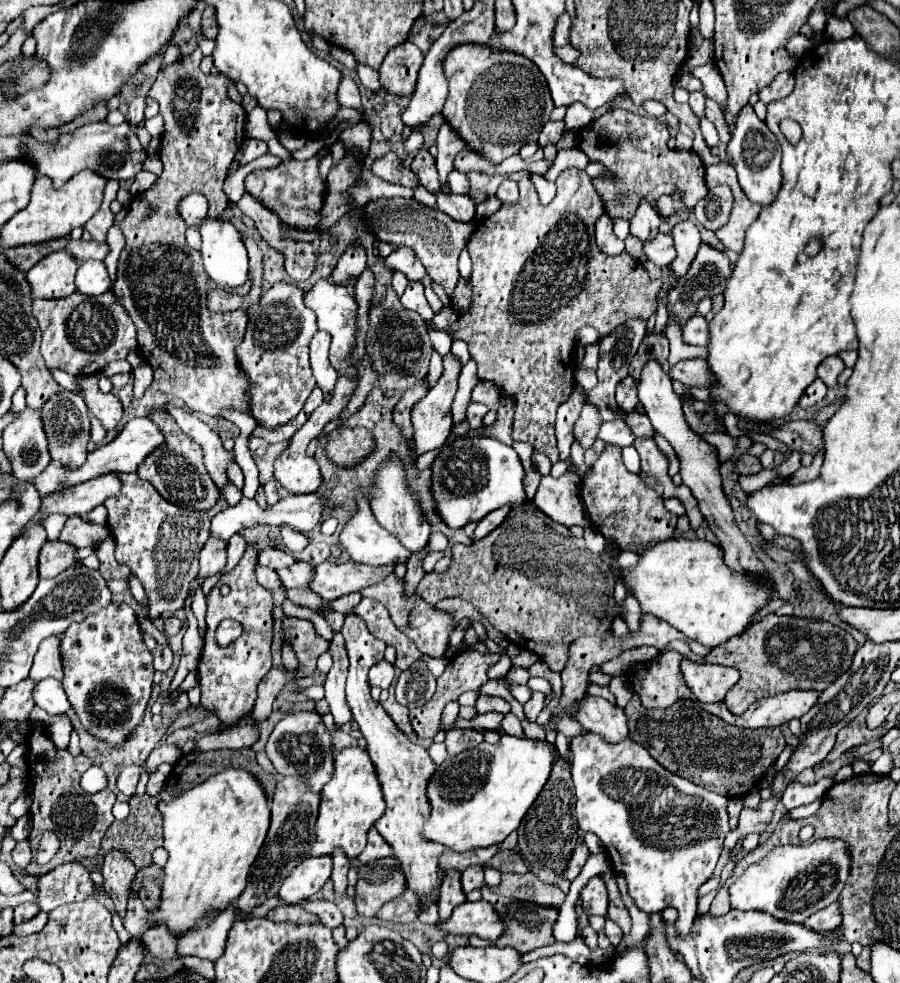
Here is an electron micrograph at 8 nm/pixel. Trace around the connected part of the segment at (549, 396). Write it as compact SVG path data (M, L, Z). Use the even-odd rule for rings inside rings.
M564 170L558 178L556 178L556 186L558 192L554 196L554 200L548 206L542 206L538 200L538 194L532 186L530 178L522 178L520 182L520 198L514 204L502 204L502 208L498 212L494 212L492 216L484 218L480 222L480 226L476 228L476 232L472 232L472 238L468 242L468 252L472 256L472 276L470 276L470 286L472 286L472 298L470 298L470 308L466 312L462 312L458 316L458 320L446 330L446 334L450 334L452 340L464 340L468 344L468 352L470 358L478 364L478 378L480 380L488 380L492 382L502 396L514 398L516 402L516 412L514 412L514 424L512 424L512 440L516 442L526 442L532 448L548 454L548 458L552 462L558 462L558 448L556 448L556 436L554 436L554 422L556 422L556 410L560 404L564 404L570 396L570 392L574 390L574 346L576 346L576 330L580 330L582 326L592 326L598 328L600 332L610 334L616 326L622 326L628 320L648 320L654 312L656 312L656 294L662 288L662 278L652 280L646 272L646 268L636 262L630 254L626 254L626 258L612 258L606 256L598 250L596 242L594 242L594 222L596 218L600 218L604 214L604 206L600 202L600 196L596 194L590 176L584 170Z

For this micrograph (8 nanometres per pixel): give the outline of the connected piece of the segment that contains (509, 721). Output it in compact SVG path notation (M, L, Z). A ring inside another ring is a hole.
M512 711L508 712L500 725L501 729L505 731L505 733L523 738L525 737L523 728L521 726L520 720L512 713Z

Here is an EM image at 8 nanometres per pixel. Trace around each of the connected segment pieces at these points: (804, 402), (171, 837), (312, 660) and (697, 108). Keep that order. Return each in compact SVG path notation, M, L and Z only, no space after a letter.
M816 378L808 388L806 388L806 392L804 392L804 396L800 398L800 402L798 402L798 406L800 408L810 408L810 406L814 406L816 402L820 402L824 396L826 396L826 384L820 380L820 378Z
M226 768L206 782L186 790L172 802L160 804L160 814L164 818L164 848L168 852L168 862L164 866L160 904L156 910L148 912L148 926L166 924L172 934L182 936L198 926L202 918L212 920L244 892L250 866L254 864L270 826L270 810L266 794L252 774L242 768Z
M286 618L282 628L284 628L284 642L292 646L296 658L300 660L298 680L312 676L312 672L316 670L318 656L328 650L328 640L324 640L308 620Z
M690 92L690 108L692 108L692 112L698 116L698 118L702 118L704 116L704 102L706 102L706 96L702 94L702 92Z

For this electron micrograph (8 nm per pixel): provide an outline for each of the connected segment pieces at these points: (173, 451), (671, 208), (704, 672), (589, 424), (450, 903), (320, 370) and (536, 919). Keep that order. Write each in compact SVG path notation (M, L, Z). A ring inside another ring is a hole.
M152 410L148 414L148 418L152 418L152 422L156 422L160 432L166 436L166 442L164 442L164 446L160 446L160 450L154 450L154 454L148 454L144 458L144 462L138 466L136 474L140 478L148 480L166 500L170 500L172 504L176 504L180 508L196 508L196 510L212 508L218 502L220 492L206 472L206 466L202 460L204 454L202 454L200 444L194 442L190 436L186 436L168 412Z
M662 196L660 202L658 202L658 208L660 208L660 214L664 214L664 216L672 216L676 212L688 210L682 202L674 202L670 196Z
M688 658L680 660L680 672L684 676L684 684L704 704L722 702L726 692L740 678L740 672L736 668L726 668L718 664L694 664Z
M586 404L582 408L582 412L580 412L580 418L574 424L574 440L584 450L588 450L594 444L594 440L596 440L600 424L602 424L602 418L600 418L600 412L596 410L596 406Z
M450 870L444 880L442 880L442 888L440 888L440 920L438 922L444 922L450 918L452 910L456 906L460 906L460 902L466 902L466 896L462 892L462 886L460 886L460 872L456 870Z
M318 330L310 342L310 368L314 372L314 378L320 390L324 390L324 402L330 402L334 384L338 378L336 370L332 370L328 362L328 348L330 348L330 336Z
M488 884L482 886L482 898L488 900L496 912L502 916L502 920L508 924L508 932L496 940L496 946L504 948L504 946L512 946L516 952L524 954L530 950L536 950L540 946L548 946L554 942L552 938L552 924L558 918L558 910L556 908L542 908L538 904L530 904L530 902L518 902L518 900L506 900L502 896L496 896L494 892L490 892Z

